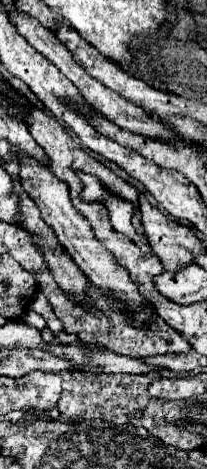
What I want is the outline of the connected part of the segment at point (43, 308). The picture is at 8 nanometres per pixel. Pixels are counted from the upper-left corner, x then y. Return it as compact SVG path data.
M42 292L36 294L36 298L32 300L32 306L30 306L30 308L32 308L34 312L38 312L38 314L46 320L46 324L48 324L48 328L50 328L52 332L62 332L62 324L58 324L56 316L54 316L54 312L52 312L52 308L50 308L50 304L48 304L48 300L44 298Z

